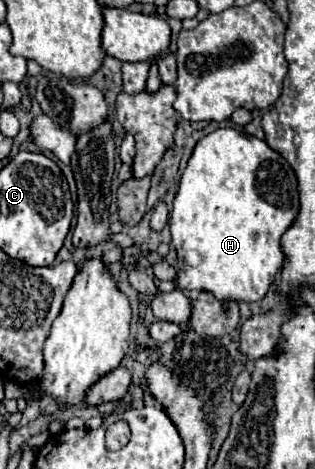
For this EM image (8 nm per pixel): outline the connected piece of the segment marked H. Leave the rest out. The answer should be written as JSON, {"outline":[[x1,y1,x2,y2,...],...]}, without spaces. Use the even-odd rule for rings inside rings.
{"outline":[[217,129,213,133,209,133,207,137,203,137,195,149,193,149,193,155,181,175,181,181,179,181,179,191,175,195,175,201,173,201,173,209,171,209,171,217,169,217,169,227,171,227,171,239,173,239,173,245,177,249,177,255,179,255,179,275,177,275,177,285,181,289,197,289,197,291,209,291,213,293,215,297,219,297,219,301,245,301,245,303,253,303,253,301,261,301,269,287,273,285,275,281,275,275,279,273,279,269,283,267,283,261,285,261,285,253,281,249,281,237,283,233,297,221,297,215,299,215,299,191,297,191,297,177,291,169,291,165,277,153,273,151,265,141,257,139,257,137,251,137,251,135,245,135,241,131,235,131,235,129],[189,255,197,255,197,263,183,263,185,257]]}

